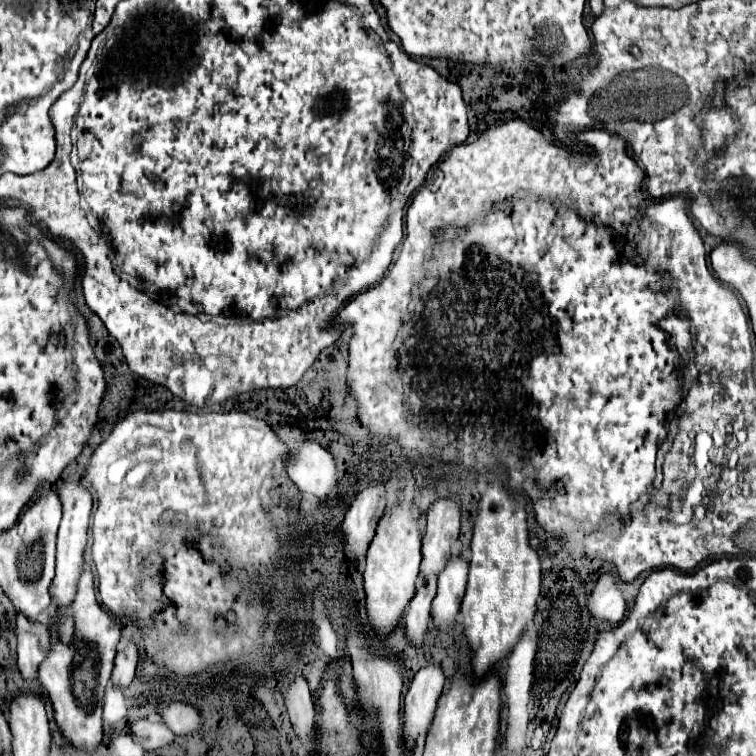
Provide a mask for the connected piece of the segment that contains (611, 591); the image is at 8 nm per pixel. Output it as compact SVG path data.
M603 573L587 599L587 611L597 621L617 625L625 615L625 599L617 587L617 577L613 573Z

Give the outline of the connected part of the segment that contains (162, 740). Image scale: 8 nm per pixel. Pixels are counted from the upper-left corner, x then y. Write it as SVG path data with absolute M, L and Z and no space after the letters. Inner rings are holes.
M149 719L135 723L135 739L147 749L159 749L165 745L171 745L175 741L175 733L165 727L163 723L151 723Z

